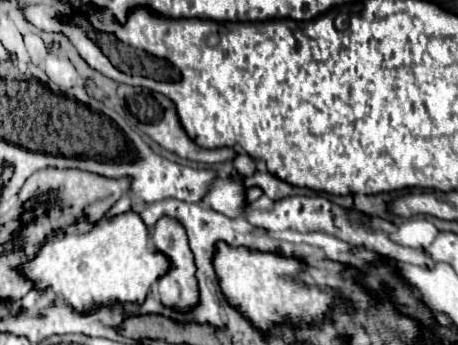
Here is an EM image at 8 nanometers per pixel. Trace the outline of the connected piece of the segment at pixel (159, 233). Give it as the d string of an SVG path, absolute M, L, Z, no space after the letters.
M163 217L151 233L151 247L155 247L155 251L163 251L163 255L167 255L167 259L171 259L171 271L167 271L167 275L161 275L159 283L155 283L155 287L153 287L155 295L163 301L163 305L177 307L179 311L187 311L189 307L193 307L199 301L199 293L197 293L197 281L195 281L193 253L187 245L185 229L177 221Z

